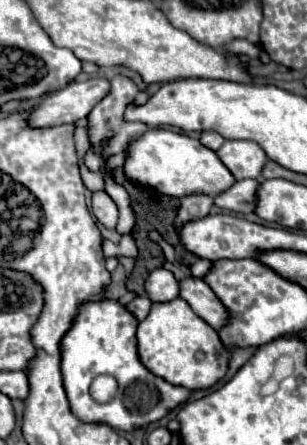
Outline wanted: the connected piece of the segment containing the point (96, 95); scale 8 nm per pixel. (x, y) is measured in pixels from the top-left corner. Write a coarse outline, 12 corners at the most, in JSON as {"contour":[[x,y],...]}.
{"contour":[[91,78],[45,96],[31,126],[73,124],[111,92]]}

